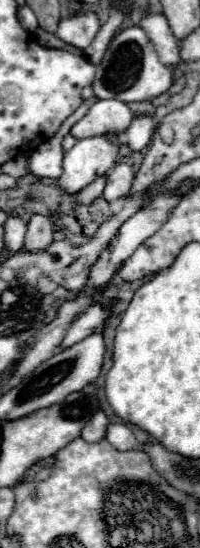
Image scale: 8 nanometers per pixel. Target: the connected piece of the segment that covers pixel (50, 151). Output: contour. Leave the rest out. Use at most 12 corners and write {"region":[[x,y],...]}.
{"region":[[91,97],[31,153],[29,173],[61,177],[61,139],[95,101]]}

